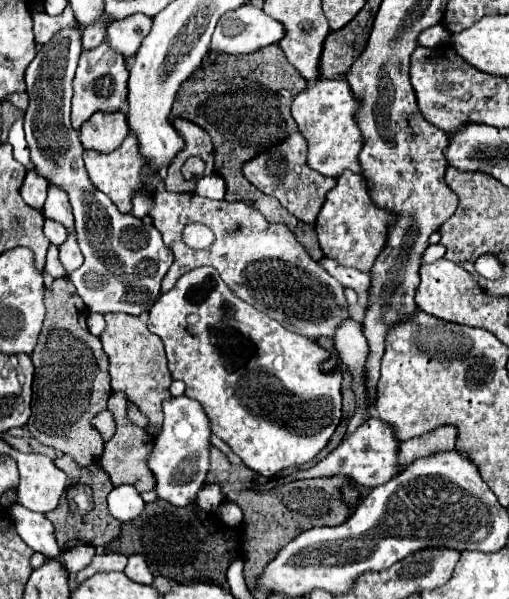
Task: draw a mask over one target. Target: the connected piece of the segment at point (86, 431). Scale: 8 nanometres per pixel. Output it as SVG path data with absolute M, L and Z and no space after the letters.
M60 277L44 289L46 319L38 345L30 355L36 371L32 385L32 415L26 427L34 439L70 455L80 467L86 467L96 463L104 449L104 441L90 425L90 419L106 409L108 397L112 395L108 357L102 351L100 339L88 333L88 307L78 297L72 281Z

